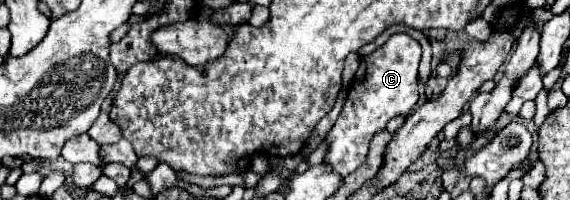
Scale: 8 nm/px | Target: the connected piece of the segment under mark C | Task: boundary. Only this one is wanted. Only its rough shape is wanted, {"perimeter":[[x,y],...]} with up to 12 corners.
{"perimeter":[[405,33],[361,59],[325,139],[339,175],[419,99],[421,45]]}

